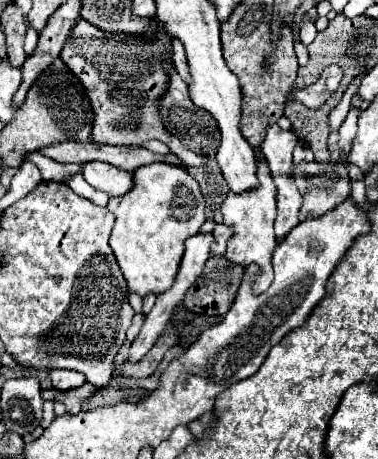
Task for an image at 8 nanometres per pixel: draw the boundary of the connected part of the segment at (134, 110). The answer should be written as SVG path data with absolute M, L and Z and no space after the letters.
M77 20L59 58L77 76L93 108L93 142L97 144L127 144L137 146L147 140L161 140L189 166L205 166L207 158L185 150L179 138L173 138L163 126L157 102L167 86L167 74L161 60L171 52L171 38L165 28L157 38L119 38L95 30L93 24Z

